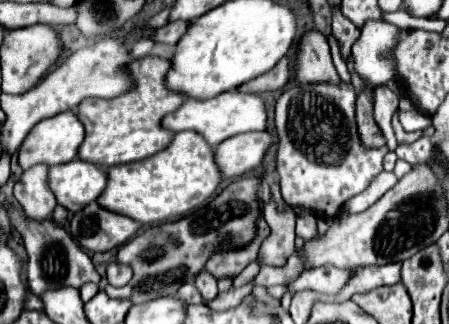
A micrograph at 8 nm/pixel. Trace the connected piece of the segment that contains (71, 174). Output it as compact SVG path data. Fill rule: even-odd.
M84 160L50 166L48 188L54 192L60 206L68 212L78 212L102 194L106 188L106 172Z

